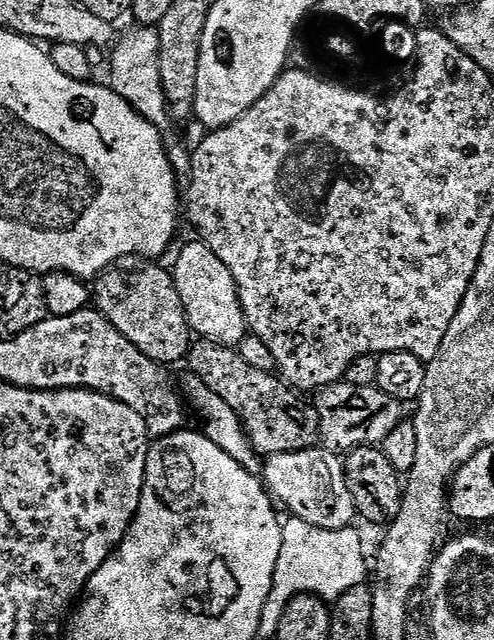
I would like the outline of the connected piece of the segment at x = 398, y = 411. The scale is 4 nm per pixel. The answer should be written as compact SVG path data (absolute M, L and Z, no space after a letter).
M344 381L316 392L315 406L321 422L320 442L334 453L378 446L407 415L406 404L395 401L395 397L387 397L377 386L356 387Z

